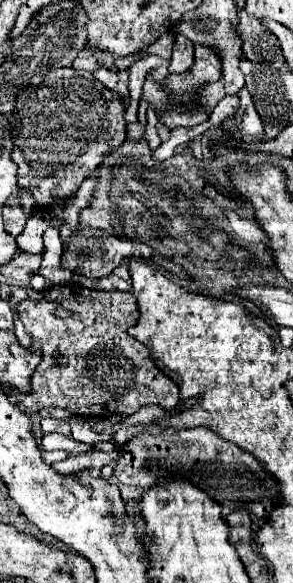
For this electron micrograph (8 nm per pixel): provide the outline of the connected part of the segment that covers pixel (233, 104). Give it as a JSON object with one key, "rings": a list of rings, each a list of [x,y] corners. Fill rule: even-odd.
{"rings":[[[227,95],[227,97],[223,97],[223,99],[217,103],[217,107],[211,111],[209,121],[207,121],[207,123],[201,123],[201,125],[197,125],[197,129],[199,129],[201,133],[205,133],[209,127],[215,127],[215,125],[223,123],[225,119],[233,117],[233,113],[235,113],[237,109],[239,109],[239,99],[237,99],[237,97]]]}

